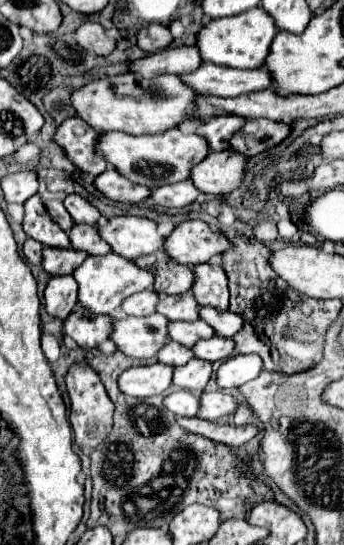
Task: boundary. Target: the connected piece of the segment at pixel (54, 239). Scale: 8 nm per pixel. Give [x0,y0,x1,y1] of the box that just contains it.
[23,194,71,248]

